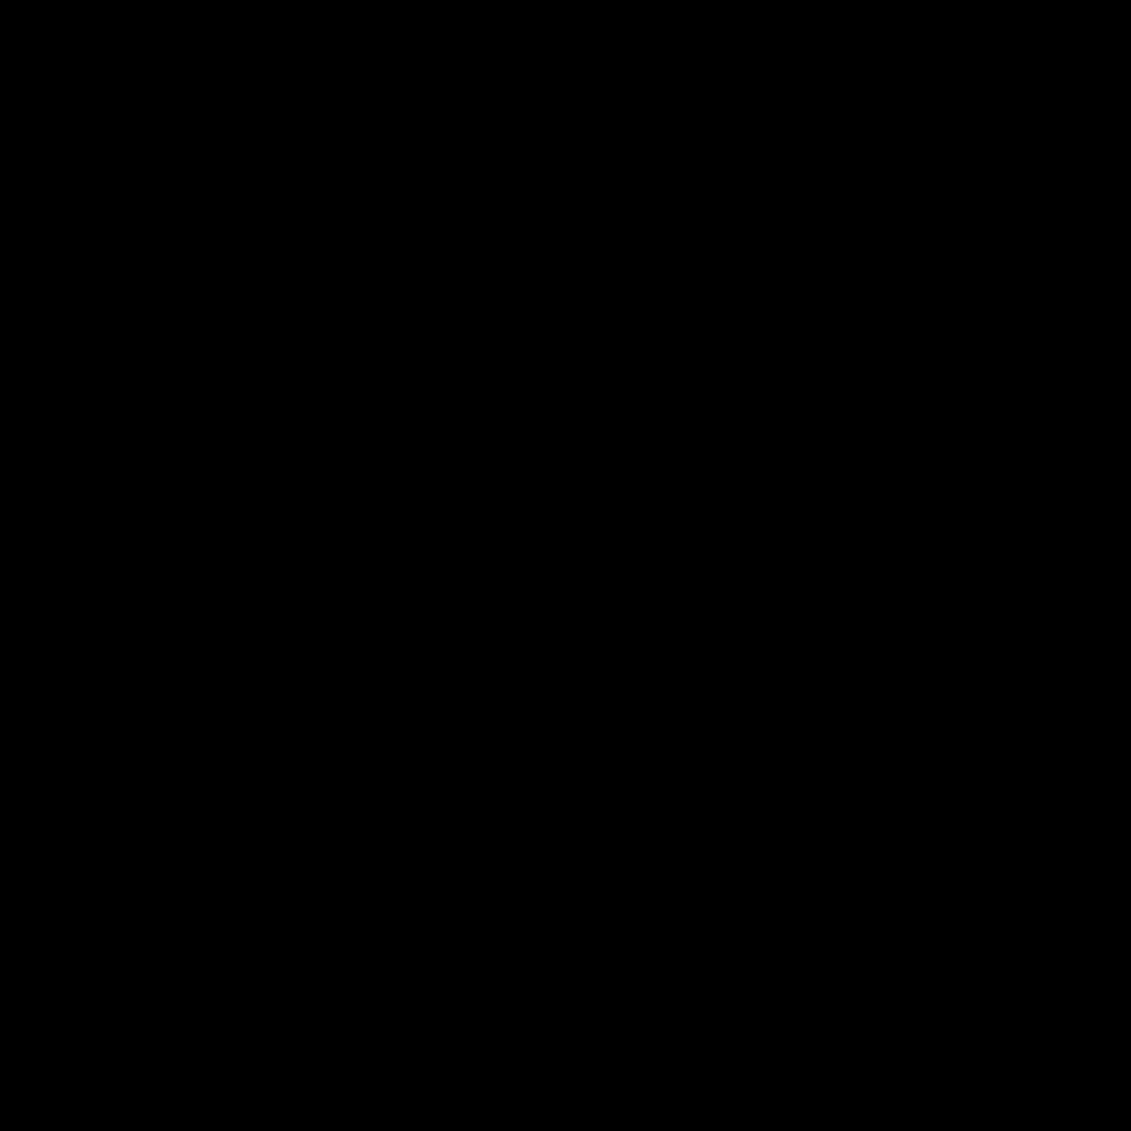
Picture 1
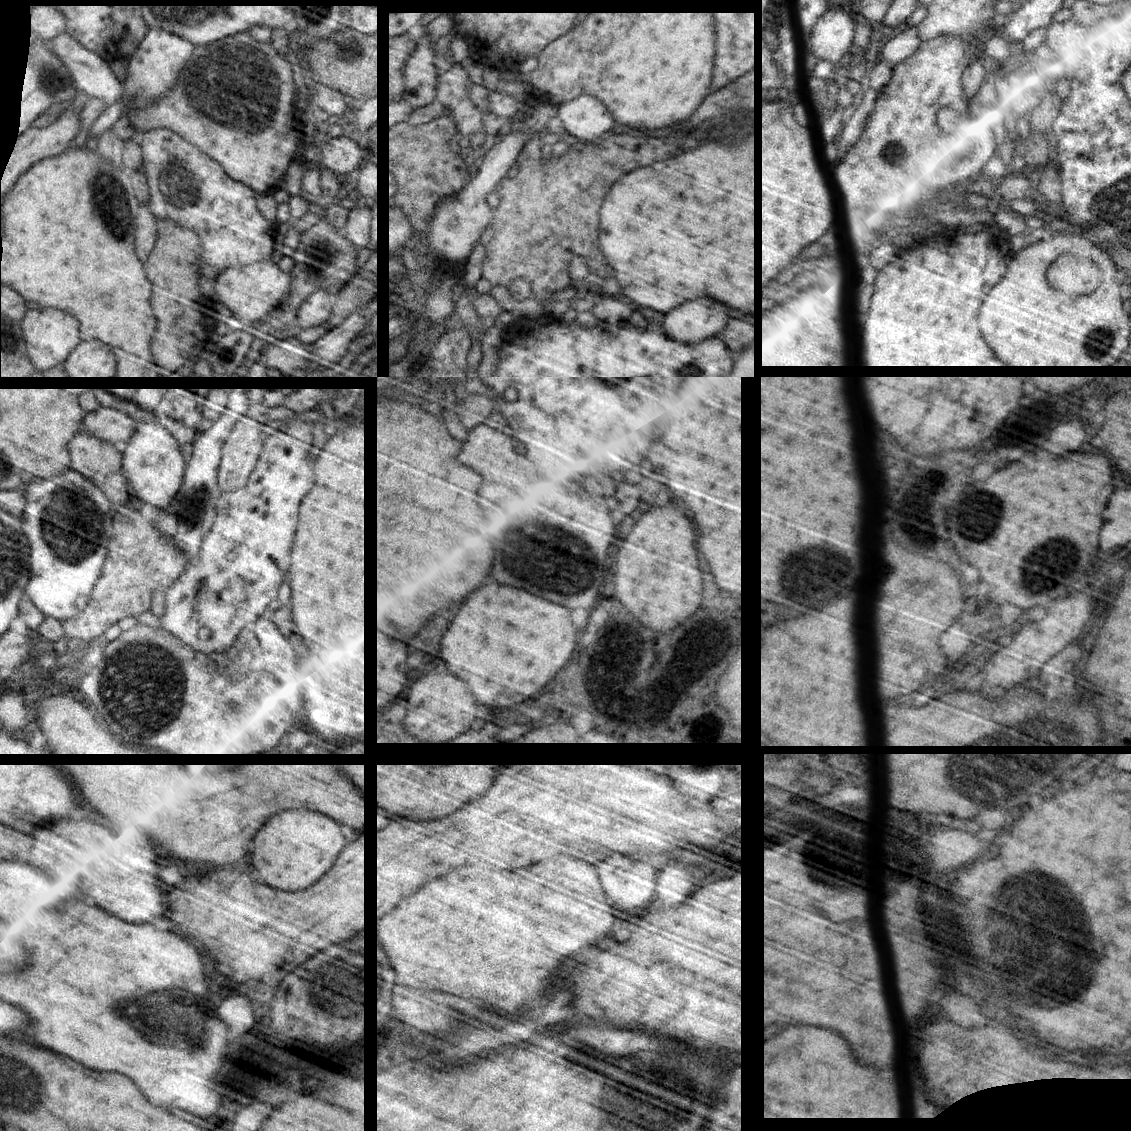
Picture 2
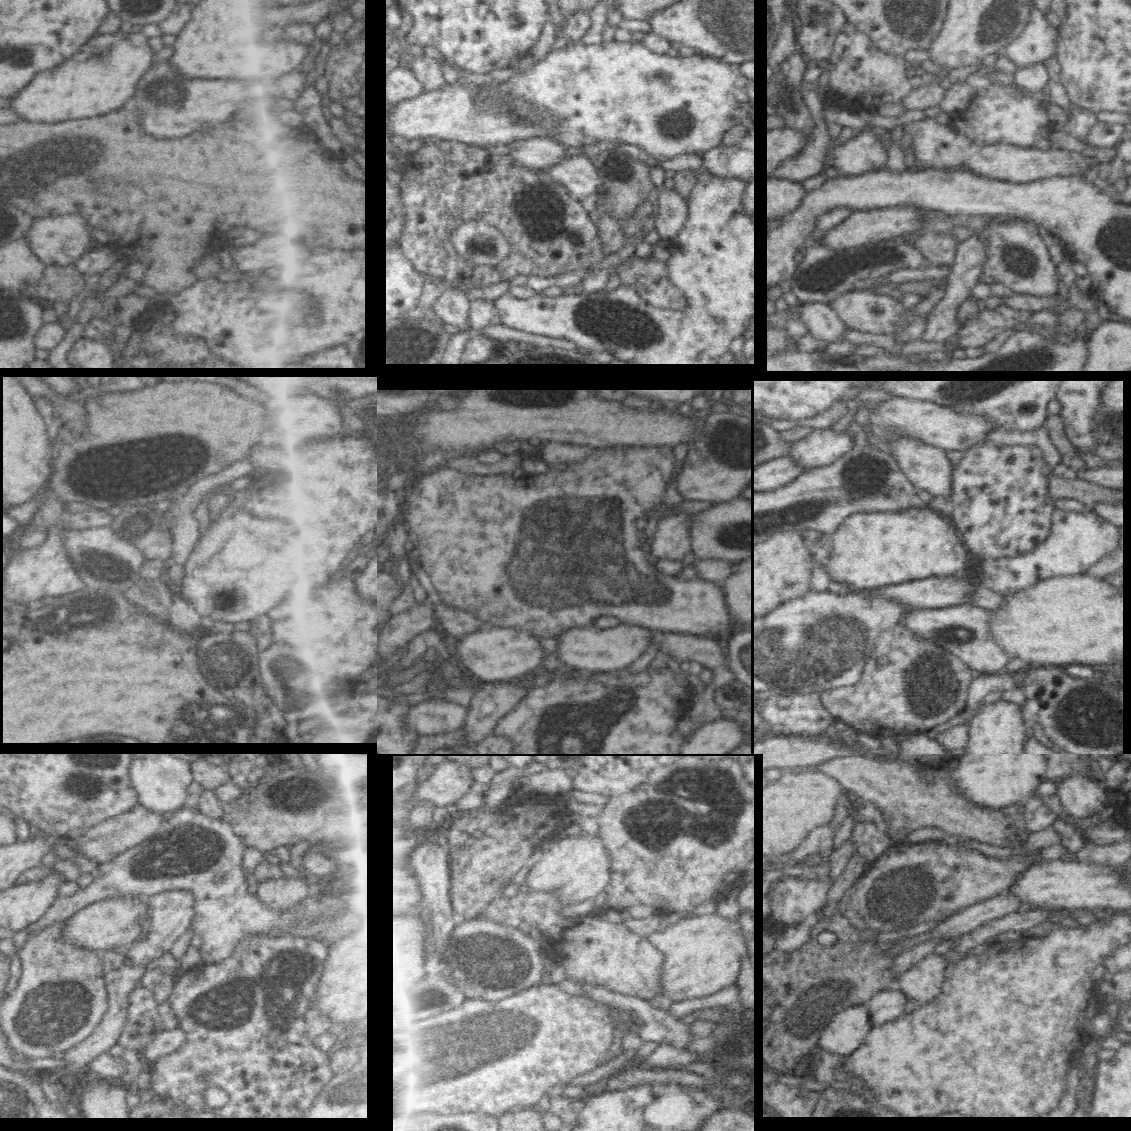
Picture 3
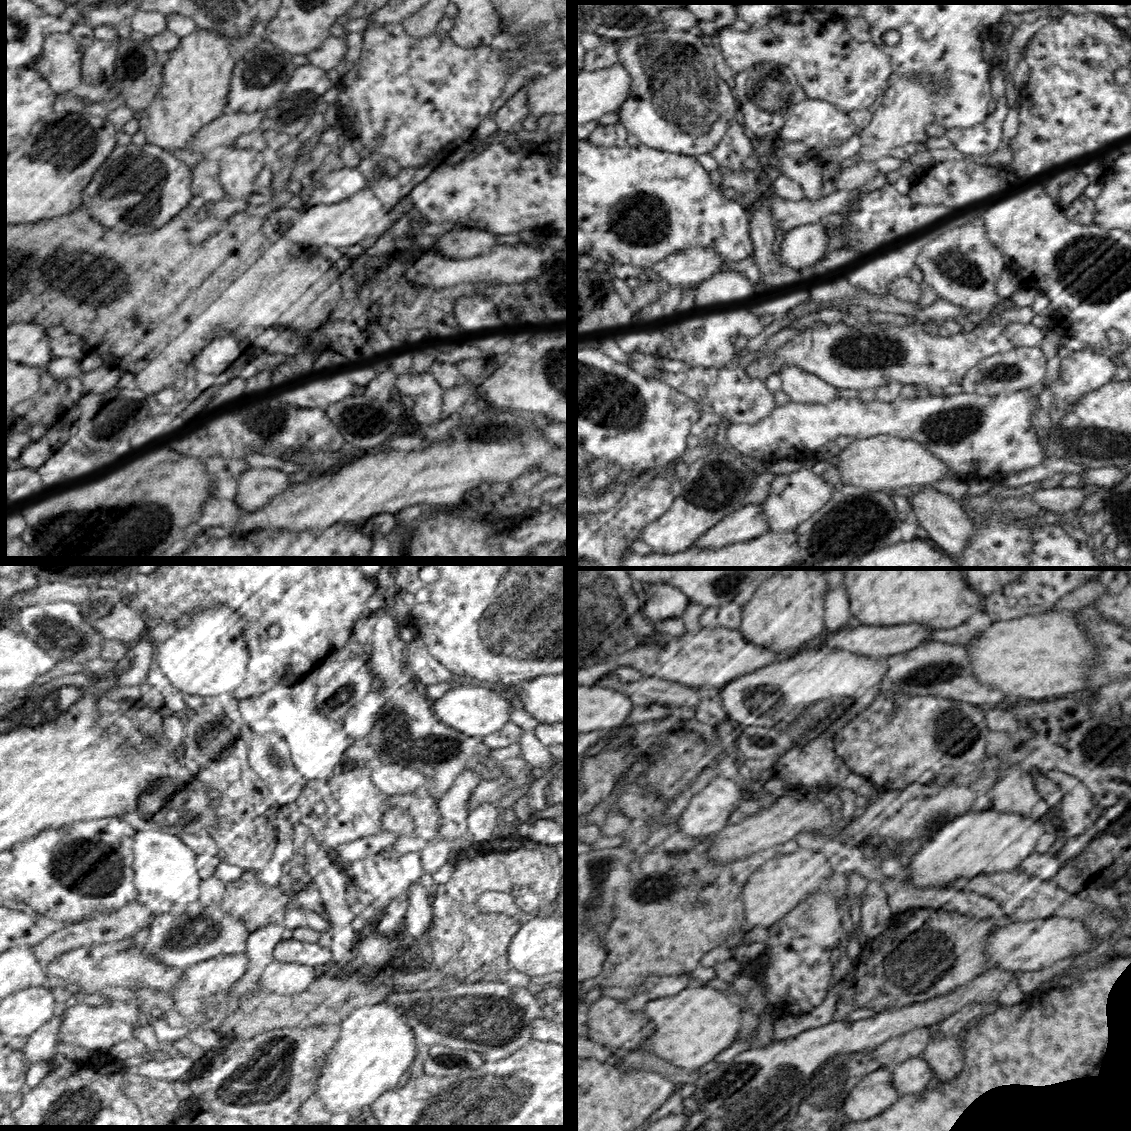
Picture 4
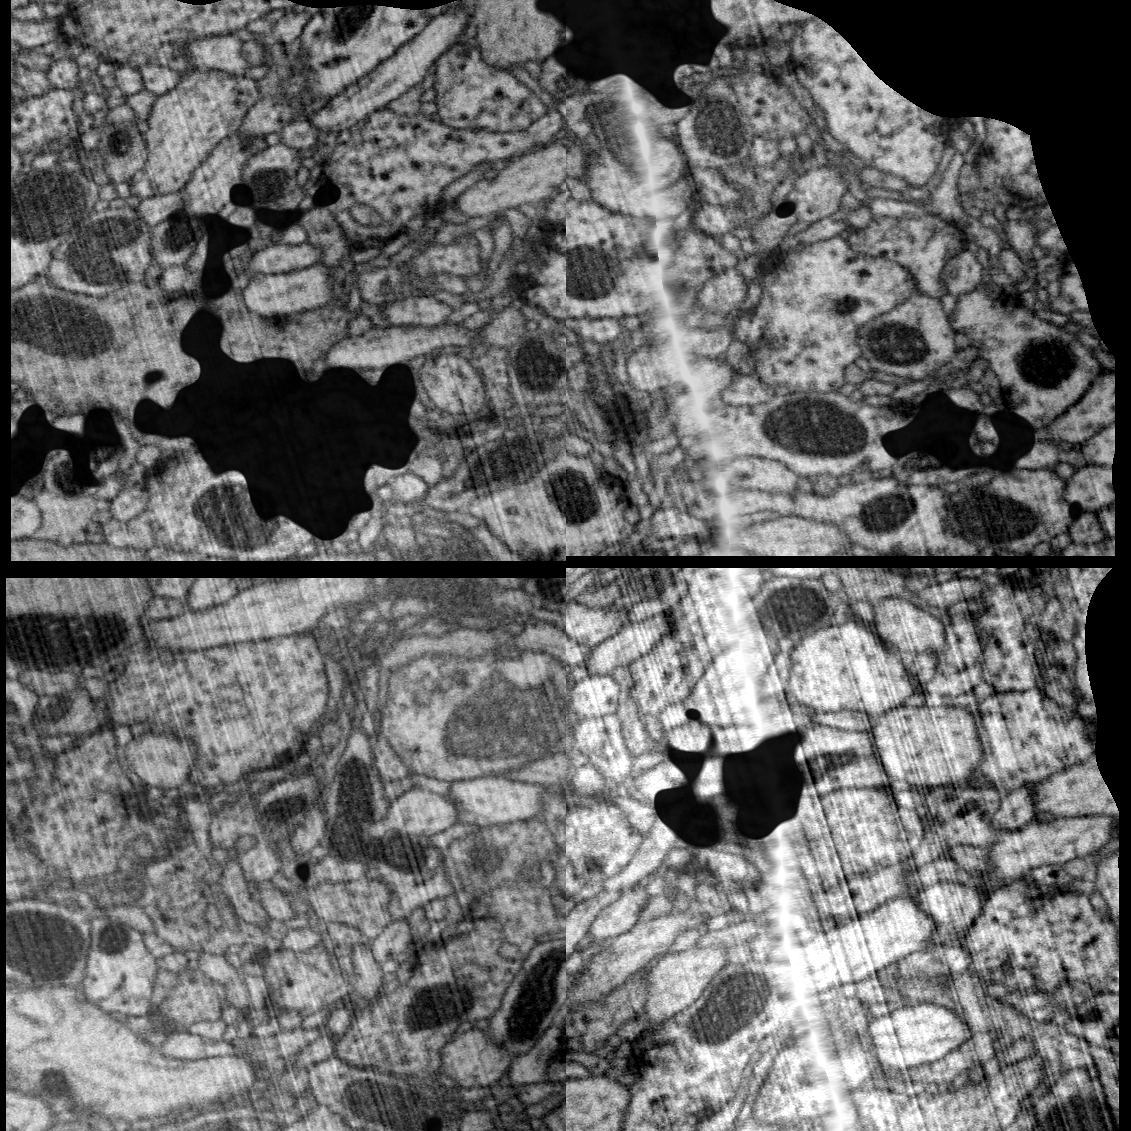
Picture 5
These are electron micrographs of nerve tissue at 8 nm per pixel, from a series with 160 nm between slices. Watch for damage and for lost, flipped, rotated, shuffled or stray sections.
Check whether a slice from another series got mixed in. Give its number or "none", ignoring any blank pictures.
2

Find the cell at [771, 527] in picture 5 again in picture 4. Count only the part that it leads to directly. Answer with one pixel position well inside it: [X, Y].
[884, 462]

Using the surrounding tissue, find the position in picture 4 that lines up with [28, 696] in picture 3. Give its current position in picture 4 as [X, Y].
[21, 784]

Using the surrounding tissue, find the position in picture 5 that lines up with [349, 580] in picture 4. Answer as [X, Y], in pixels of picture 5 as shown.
[326, 679]

